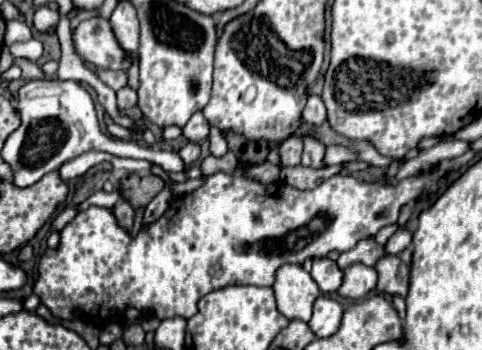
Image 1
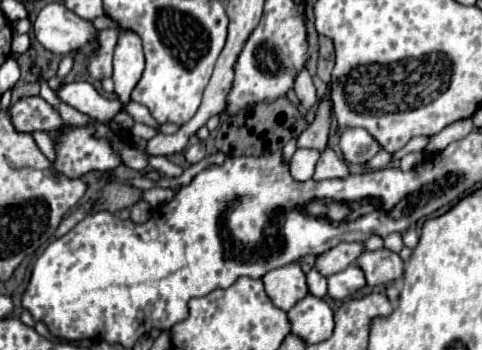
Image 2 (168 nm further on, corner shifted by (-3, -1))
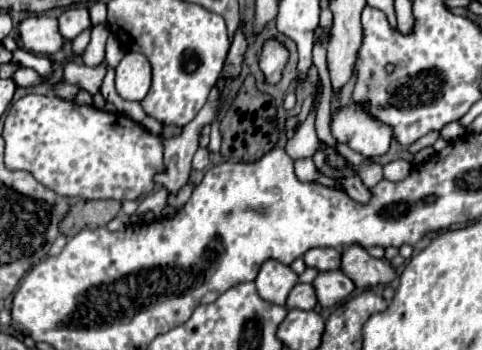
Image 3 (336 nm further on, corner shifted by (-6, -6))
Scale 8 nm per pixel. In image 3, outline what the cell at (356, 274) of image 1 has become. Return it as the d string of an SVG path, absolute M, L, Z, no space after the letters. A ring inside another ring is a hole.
M332 270L332 272L322 272L316 276L312 282L316 288L316 296L320 306L330 308L348 298L356 286L352 286L352 280L342 272L342 270Z

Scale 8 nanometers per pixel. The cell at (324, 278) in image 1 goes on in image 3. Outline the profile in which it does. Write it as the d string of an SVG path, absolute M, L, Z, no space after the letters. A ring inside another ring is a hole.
M296 284L286 300L286 308L300 308L300 310L312 310L316 306L316 290L312 284Z

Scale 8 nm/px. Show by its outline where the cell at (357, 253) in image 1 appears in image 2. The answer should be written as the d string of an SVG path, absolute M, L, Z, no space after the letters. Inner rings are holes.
M339 243L339 245L331 247L329 251L317 255L315 269L317 269L323 277L329 277L329 275L333 275L333 273L339 273L339 271L345 269L347 265L351 265L361 253L363 253L361 243Z

